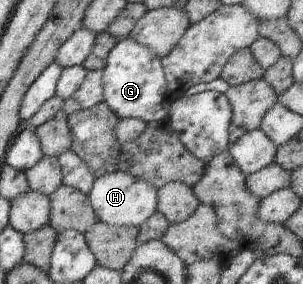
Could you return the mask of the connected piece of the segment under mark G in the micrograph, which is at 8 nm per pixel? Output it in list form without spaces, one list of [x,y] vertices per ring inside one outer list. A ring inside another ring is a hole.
[[[130,37],[118,41],[107,56],[102,81],[103,100],[119,118],[139,119],[147,124],[167,118],[173,95],[168,89],[161,58],[153,56],[147,46]]]

